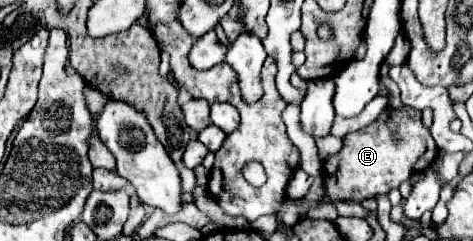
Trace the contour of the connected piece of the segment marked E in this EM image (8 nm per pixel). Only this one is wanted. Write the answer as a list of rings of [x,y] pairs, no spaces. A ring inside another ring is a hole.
[[[407,105],[403,109],[385,107],[369,127],[345,135],[343,143],[343,149],[323,163],[325,191],[333,201],[361,203],[363,199],[389,193],[409,179],[411,173],[425,171],[437,157],[437,145],[421,121],[421,111]],[[393,133],[401,137],[399,143],[393,141]]]

